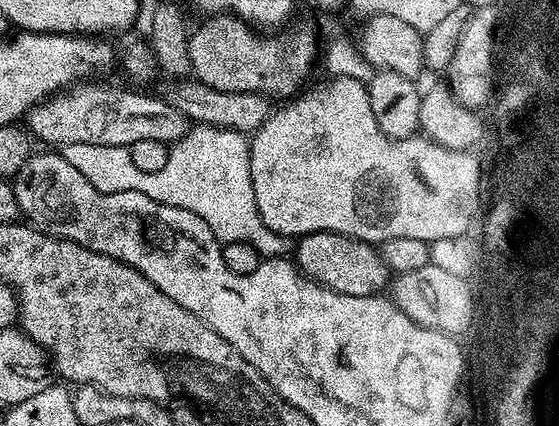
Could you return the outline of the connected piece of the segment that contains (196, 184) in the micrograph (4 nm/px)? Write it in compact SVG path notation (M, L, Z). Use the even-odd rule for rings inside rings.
M196 124L189 127L188 133L175 144L171 145L168 161L158 174L146 174L130 162L130 154L127 148L118 146L90 146L86 142L74 142L73 144L61 144L58 151L70 166L75 166L94 186L103 192L121 192L122 190L134 190L154 198L160 204L169 204L182 210L190 210L190 214L198 214L214 230L221 245L230 243L248 243L256 252L264 258L280 258L289 251L289 237L280 236L277 232L271 232L262 222L258 214L258 206L254 202L254 182L252 181L252 167L250 166L250 140L243 132L235 132L229 128L213 128L211 124Z

